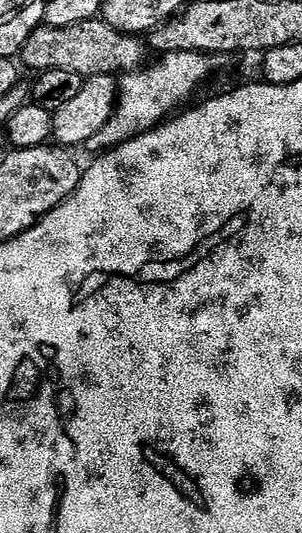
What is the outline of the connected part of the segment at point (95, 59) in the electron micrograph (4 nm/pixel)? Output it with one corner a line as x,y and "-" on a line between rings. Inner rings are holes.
101,20
72,26
44,24
29,36
21,55
21,62
26,69
28,66
29,69
35,70
34,72
44,70
77,72
86,80
98,74
119,76
140,69
145,62
143,50
145,51
144,43
138,37
117,32

